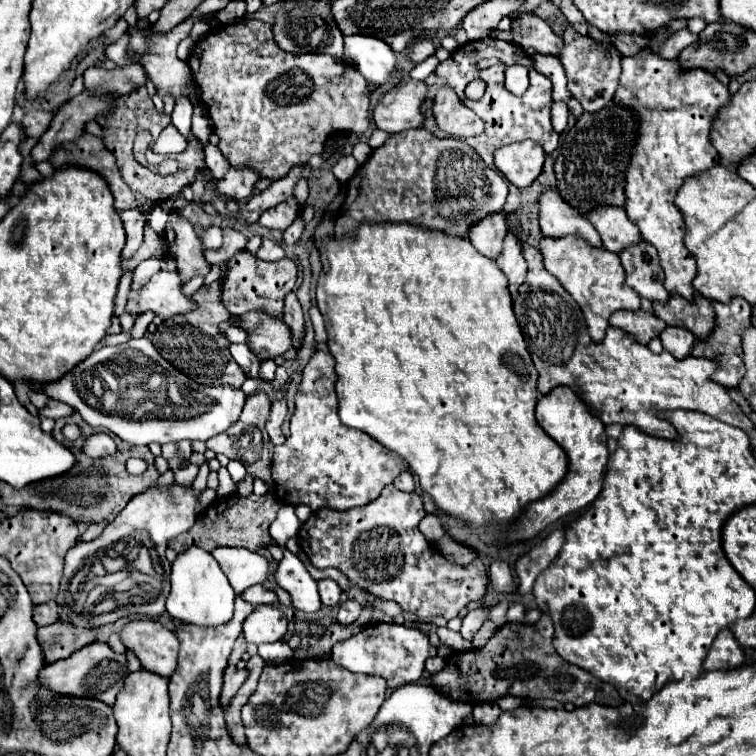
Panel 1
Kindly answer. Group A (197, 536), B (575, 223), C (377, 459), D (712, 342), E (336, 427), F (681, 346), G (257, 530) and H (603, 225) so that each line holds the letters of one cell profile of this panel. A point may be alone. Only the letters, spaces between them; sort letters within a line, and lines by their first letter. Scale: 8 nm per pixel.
A G
B
C E
D
F
H

